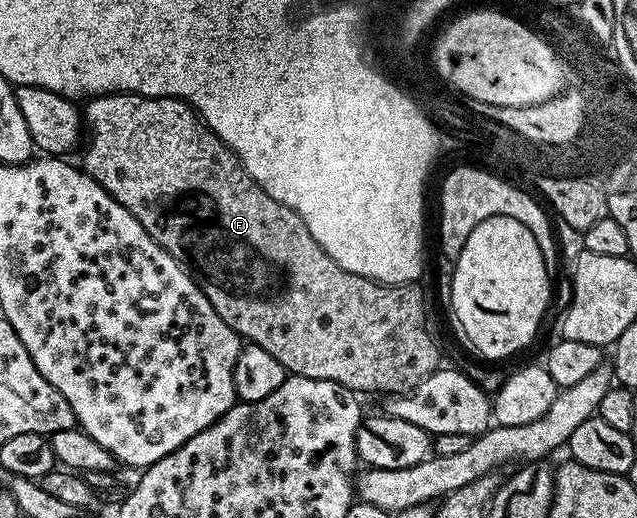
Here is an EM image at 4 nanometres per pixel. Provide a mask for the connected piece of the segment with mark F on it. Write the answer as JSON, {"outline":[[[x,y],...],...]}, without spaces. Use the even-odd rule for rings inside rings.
{"outline":[[[105,93],[92,96],[88,101],[91,102],[87,106],[84,104],[81,109],[81,116],[85,122],[85,144],[82,146],[83,161],[81,160],[83,172],[88,173],[102,189],[109,191],[109,195],[113,195],[117,203],[125,207],[125,211],[129,211],[138,219],[147,234],[166,253],[173,255],[173,259],[177,259],[177,263],[182,265],[197,283],[205,299],[209,299],[213,311],[217,311],[217,315],[221,315],[225,324],[239,334],[244,342],[269,351],[269,355],[273,355],[277,363],[287,368],[288,374],[332,381],[341,387],[352,389],[357,395],[409,393],[417,387],[417,383],[421,383],[440,368],[439,349],[435,346],[430,331],[427,330],[427,309],[423,306],[422,284],[383,285],[379,281],[370,281],[367,277],[353,275],[353,271],[345,271],[345,267],[333,263],[333,259],[329,259],[321,243],[317,243],[317,239],[309,235],[309,227],[305,227],[301,215],[297,215],[297,211],[285,207],[285,203],[273,199],[273,195],[266,193],[262,184],[255,181],[253,175],[249,175],[249,171],[245,171],[245,167],[239,162],[238,152],[232,149],[212,126],[203,124],[203,118],[186,101],[180,101],[177,97],[146,97],[140,93]]]}

